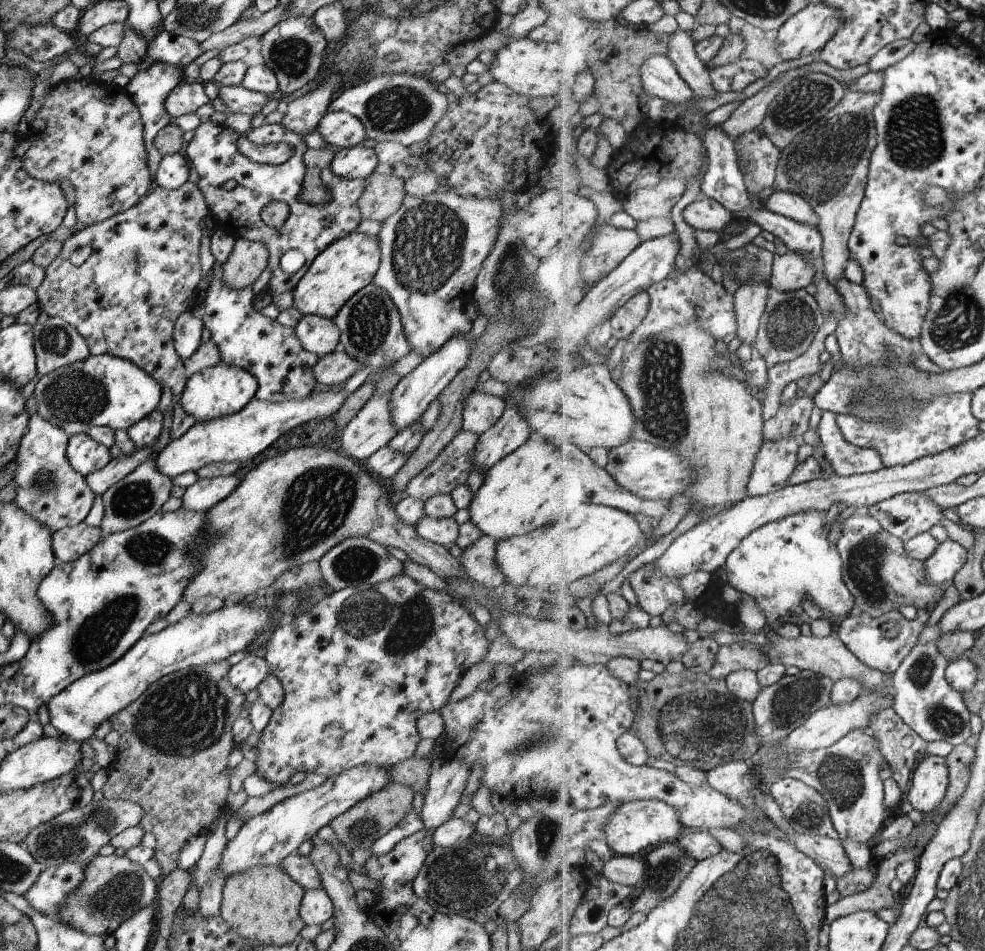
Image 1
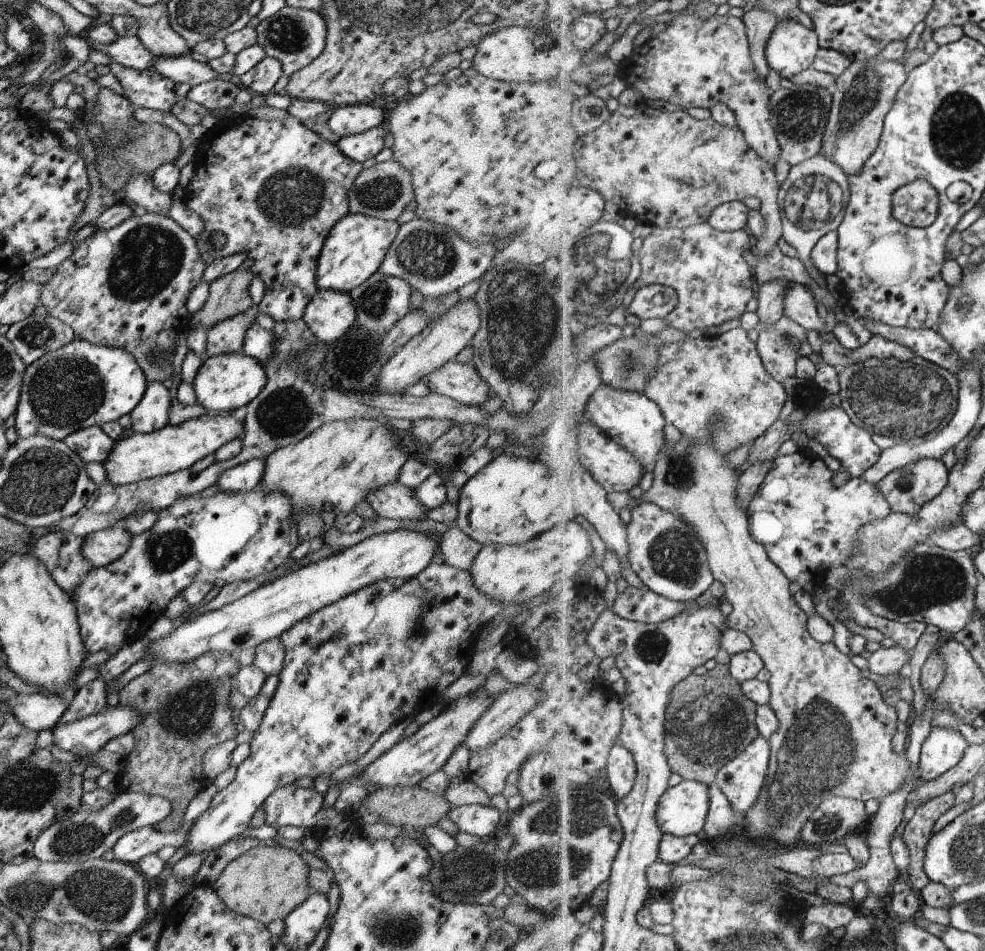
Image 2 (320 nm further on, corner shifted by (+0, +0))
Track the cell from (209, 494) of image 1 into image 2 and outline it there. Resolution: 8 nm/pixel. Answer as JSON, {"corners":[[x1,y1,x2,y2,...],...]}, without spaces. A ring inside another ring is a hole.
{"corners":[[251,459,224,470,216,480,222,492,248,491,258,487,264,471,264,459]]}

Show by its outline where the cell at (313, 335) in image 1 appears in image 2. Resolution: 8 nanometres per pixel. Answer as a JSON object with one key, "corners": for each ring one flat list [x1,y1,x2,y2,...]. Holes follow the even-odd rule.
{"corners":[[319,289,305,305,302,319,313,336,326,345,353,324,355,307,344,292]]}

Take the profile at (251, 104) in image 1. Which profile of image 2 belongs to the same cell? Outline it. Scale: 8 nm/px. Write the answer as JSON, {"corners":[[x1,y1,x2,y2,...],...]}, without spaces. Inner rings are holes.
{"corners":[[221,77,198,85,186,92,186,98,206,109,223,109,233,104,241,87,231,77]]}

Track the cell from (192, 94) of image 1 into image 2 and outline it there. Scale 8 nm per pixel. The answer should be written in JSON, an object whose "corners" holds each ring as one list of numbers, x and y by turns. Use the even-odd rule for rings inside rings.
{"corners":[[113,61,108,66,123,89,122,96,133,106,165,112,179,100,173,92,174,84,153,69,138,71]]}

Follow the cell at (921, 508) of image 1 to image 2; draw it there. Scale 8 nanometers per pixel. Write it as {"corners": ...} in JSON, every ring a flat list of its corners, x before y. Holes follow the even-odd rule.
{"corners":[[924,458,915,463,905,465,902,469,895,469,877,484,883,496,890,502,893,513,907,513,914,515,925,504,937,498,947,486,950,470,941,459]]}

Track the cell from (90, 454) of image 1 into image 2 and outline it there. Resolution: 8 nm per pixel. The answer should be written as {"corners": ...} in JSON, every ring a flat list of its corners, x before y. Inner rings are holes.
{"corners":[[90,426,68,434,63,440,65,446,72,450,84,462,102,463,108,457,114,441,100,429]]}

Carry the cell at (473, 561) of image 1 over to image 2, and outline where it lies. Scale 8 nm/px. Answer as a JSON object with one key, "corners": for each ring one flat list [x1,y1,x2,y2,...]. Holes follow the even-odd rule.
{"corners":[[455,525,438,537,438,550,444,563,467,572,482,545,469,538]]}

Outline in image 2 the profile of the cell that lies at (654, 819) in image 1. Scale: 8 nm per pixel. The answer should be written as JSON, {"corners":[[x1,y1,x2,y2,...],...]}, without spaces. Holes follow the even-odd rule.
{"corners":[[683,779,671,787,658,808,658,823,665,833,678,837,701,834,710,809,710,785]]}

